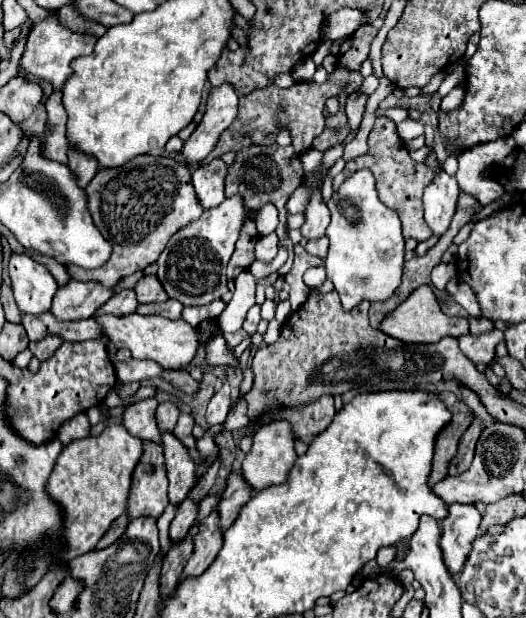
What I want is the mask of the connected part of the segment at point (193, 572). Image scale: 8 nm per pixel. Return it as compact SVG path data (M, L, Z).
M214 510L208 518L204 518L200 522L198 532L194 536L194 552L182 570L180 582L190 576L200 576L212 564L212 560L218 556L218 552L222 548L222 532L218 530L216 516L218 516L218 512Z

